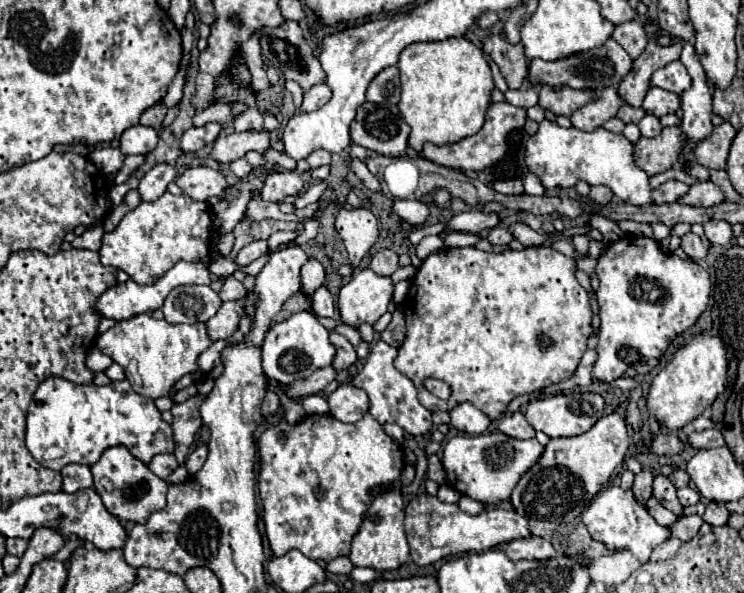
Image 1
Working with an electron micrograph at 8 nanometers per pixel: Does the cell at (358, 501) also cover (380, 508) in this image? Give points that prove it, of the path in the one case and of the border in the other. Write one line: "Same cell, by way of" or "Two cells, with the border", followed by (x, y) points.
Two cells, with the border (349, 556), (353, 536), (357, 534), (357, 530), (361, 527), (364, 513), (371, 505), (371, 502), (373, 502), (374, 495)

